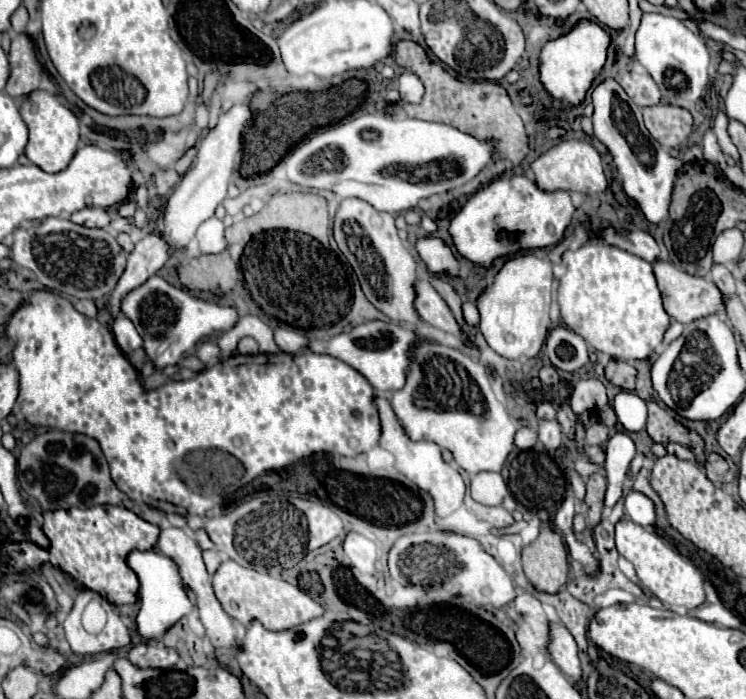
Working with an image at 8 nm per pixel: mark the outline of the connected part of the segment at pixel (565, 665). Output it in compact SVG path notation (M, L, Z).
M550 623L550 641L548 641L548 653L556 661L556 665L572 679L582 679L582 669L578 661L578 649L576 641L570 635L570 631L562 623Z

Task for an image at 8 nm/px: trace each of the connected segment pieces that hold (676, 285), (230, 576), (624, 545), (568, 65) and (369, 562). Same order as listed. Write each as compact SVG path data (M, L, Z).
M654 261L652 271L654 271L654 277L656 277L658 289L662 293L664 309L670 315L670 319L674 319L674 321L678 321L682 325L688 325L690 321L694 321L698 317L708 317L710 313L724 311L722 295L720 295L718 287L712 281L708 281L704 277L694 277L694 275L682 273L670 261Z
M224 561L216 571L212 585L216 599L220 601L224 611L244 627L248 627L256 619L270 631L286 631L324 613L324 607L296 585L290 585L288 581L276 579L266 573L258 573L254 569L246 569L236 561Z
M620 519L616 523L616 549L622 557L626 557L634 569L642 585L646 585L660 601L666 601L674 607L694 609L704 603L704 579L702 573L692 565L690 559L682 557L674 551L660 535L646 531L642 525L634 523L632 519Z
M580 21L568 35L546 43L540 53L540 81L546 91L564 103L578 105L592 87L596 73L602 69L608 45L610 35L594 21Z
M350 531L344 539L344 551L352 559L352 563L364 571L364 573L374 573L374 563L376 563L376 545L366 539L360 533Z

